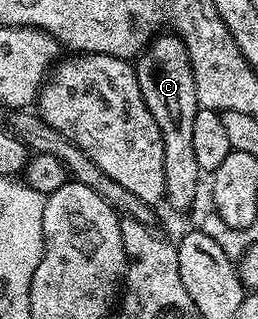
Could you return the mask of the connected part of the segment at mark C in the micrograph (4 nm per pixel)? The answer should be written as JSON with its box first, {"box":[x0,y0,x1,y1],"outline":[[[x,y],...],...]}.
{"box":[135,32,203,209],"outline":[[[162,32],[141,50],[135,68],[143,103],[147,103],[147,111],[151,111],[151,119],[159,123],[159,135],[163,135],[164,204],[169,204],[173,209],[189,209],[197,197],[197,188],[201,185],[203,174],[199,162],[195,160],[193,146],[193,124],[199,106],[197,84],[193,78],[187,47],[172,32]]]}

